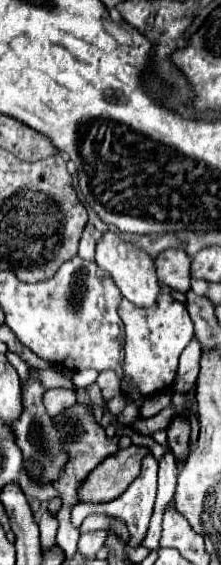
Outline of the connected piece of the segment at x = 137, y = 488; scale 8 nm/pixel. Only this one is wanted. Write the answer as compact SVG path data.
M149 452L143 460L143 466L141 466L141 474L139 478L119 496L115 498L113 502L105 502L105 504L77 504L77 508L73 508L73 516L71 516L71 522L75 526L81 526L83 518L89 516L91 512L99 512L99 514L109 514L109 516L117 516L121 518L125 524L127 524L127 530L129 530L129 546L131 548L137 548L141 546L145 534L147 534L147 526L149 526L149 518L151 518L151 512L153 512L153 502L155 502L155 492L157 492L157 460L153 458L153 454Z

